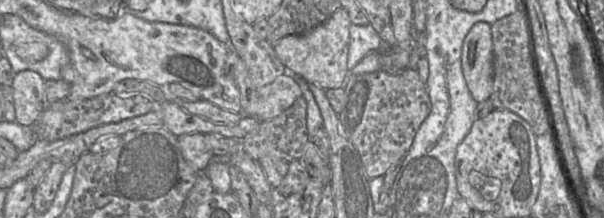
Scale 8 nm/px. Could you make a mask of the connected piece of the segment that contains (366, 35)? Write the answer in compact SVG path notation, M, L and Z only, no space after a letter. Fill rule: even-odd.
M351 23L349 28L350 43L347 68L351 71L365 56L372 52L385 53L393 49L383 43L381 37L371 24L356 25Z

